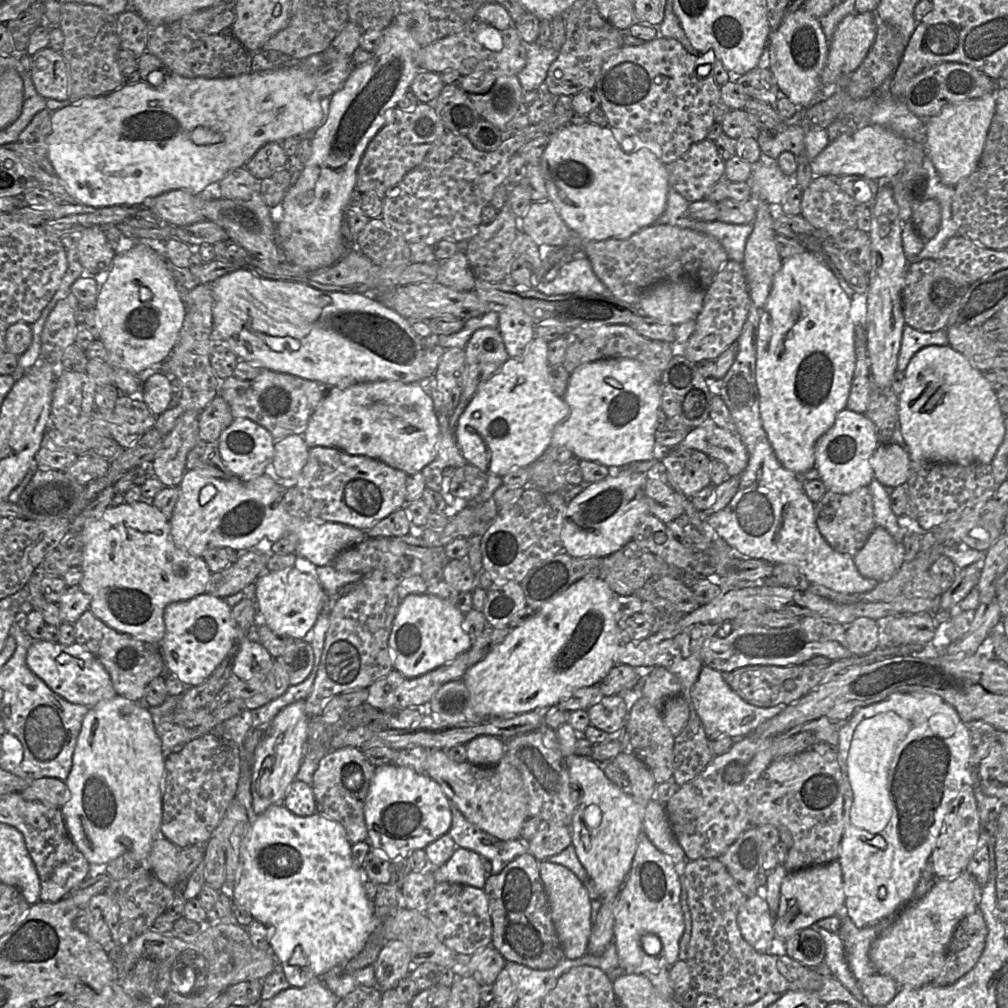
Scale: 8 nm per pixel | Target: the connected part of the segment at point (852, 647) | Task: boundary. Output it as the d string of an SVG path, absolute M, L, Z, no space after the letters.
M859 617L846 627L847 648L852 656L863 656L880 645L882 623L868 617Z

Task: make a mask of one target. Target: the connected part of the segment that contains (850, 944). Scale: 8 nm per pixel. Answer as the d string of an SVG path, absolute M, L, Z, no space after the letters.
M890 914L874 925L858 928L846 915L840 917L838 934L842 940L848 967L860 984L863 979L876 973L869 958L871 943L875 937L896 919L896 914Z

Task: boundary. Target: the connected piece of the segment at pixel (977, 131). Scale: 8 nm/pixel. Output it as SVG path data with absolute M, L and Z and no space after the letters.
M995 92L979 98L945 105L939 114L925 120L925 146L941 180L953 187L976 168L993 117L996 114Z

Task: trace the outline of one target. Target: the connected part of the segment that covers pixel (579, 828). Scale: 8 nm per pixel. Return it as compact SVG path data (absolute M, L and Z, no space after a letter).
M567 723L559 726L555 732L560 743L559 753L566 759L570 783L573 790L576 792L576 808L570 825L571 842L580 863L597 886L601 898L618 897L629 875L641 833L645 833L654 846L662 852L676 868L680 868L687 859L682 847L672 832L665 804L653 798L646 806L639 805L632 795L624 793L620 787L613 784L591 758L574 754L574 745L578 739L584 738L583 733L576 732Z

